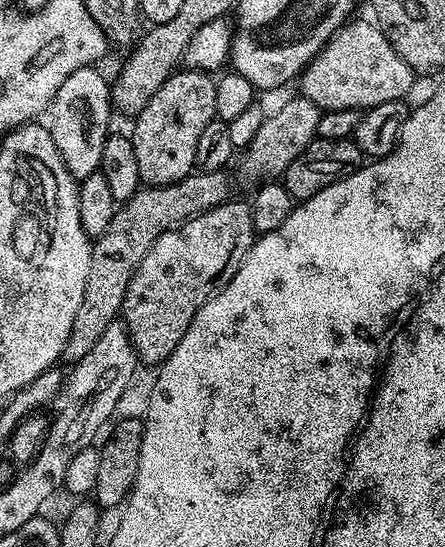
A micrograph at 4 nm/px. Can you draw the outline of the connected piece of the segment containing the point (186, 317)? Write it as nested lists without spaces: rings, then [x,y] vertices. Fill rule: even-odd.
[[[247,200],[223,201],[218,207],[208,209],[196,217],[191,217],[182,225],[167,229],[146,251],[146,259],[138,263],[138,271],[134,271],[134,279],[126,287],[126,299],[122,310],[122,320],[128,329],[132,346],[136,348],[137,358],[153,367],[159,366],[182,343],[182,335],[186,335],[186,327],[194,319],[194,315],[212,298],[214,293],[224,288],[244,262],[244,256],[251,251],[252,242],[258,234],[252,222],[252,207]]]

